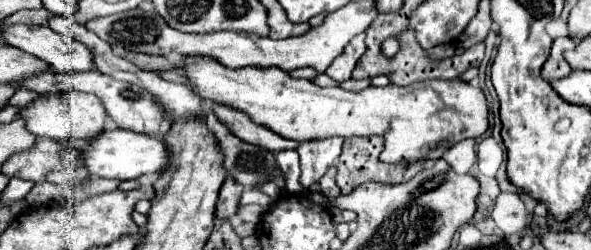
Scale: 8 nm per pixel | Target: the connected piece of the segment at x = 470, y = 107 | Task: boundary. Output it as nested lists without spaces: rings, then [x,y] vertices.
[[[182,58],[184,60],[184,72],[188,78],[188,84],[198,92],[200,98],[208,102],[220,102],[230,108],[246,112],[254,122],[268,126],[272,132],[286,136],[290,140],[322,140],[330,136],[372,136],[378,134],[384,138],[384,150],[380,154],[382,162],[398,164],[398,162],[414,162],[414,160],[436,160],[440,158],[448,148],[452,148],[456,142],[466,138],[478,138],[488,128],[488,104],[486,96],[478,86],[472,86],[470,82],[464,82],[460,78],[456,80],[424,80],[406,88],[398,86],[386,86],[386,88],[374,88],[368,86],[362,92],[348,92],[340,86],[336,88],[320,88],[312,84],[310,80],[294,80],[286,72],[278,68],[226,68],[218,64],[216,60],[206,58]]]

